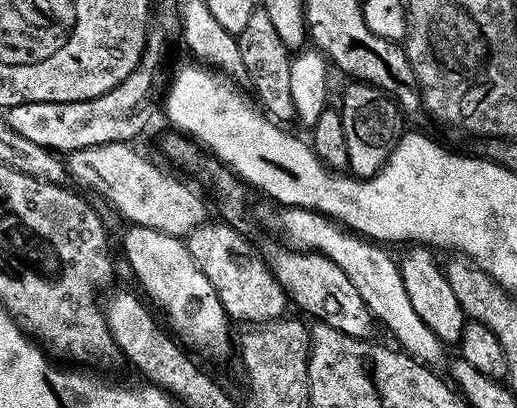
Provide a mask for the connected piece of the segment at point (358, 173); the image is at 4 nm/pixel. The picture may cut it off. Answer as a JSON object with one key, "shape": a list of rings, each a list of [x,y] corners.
{"shape":[[[349,81],[342,94],[342,106],[338,111],[343,120],[343,128],[348,146],[348,170],[357,179],[373,178],[388,163],[398,140],[405,133],[406,121],[403,110],[391,95],[367,82]]]}

